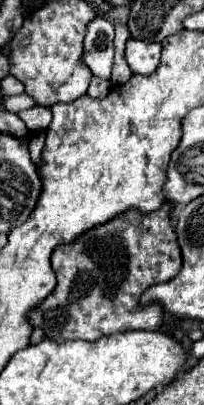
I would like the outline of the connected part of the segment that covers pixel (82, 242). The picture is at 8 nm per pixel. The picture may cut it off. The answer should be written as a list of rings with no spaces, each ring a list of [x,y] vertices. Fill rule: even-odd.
[[[164,203],[156,213],[146,217],[142,217],[136,211],[130,211],[122,217],[116,217],[114,221],[108,221],[102,227],[94,227],[86,231],[70,245],[60,245],[52,255],[52,267],[58,285],[50,293],[50,297],[46,297],[46,303],[42,303],[30,315],[32,325],[42,327],[48,337],[86,339],[86,341],[94,341],[112,333],[136,331],[136,329],[152,329],[152,331],[160,329],[164,321],[164,311],[158,305],[146,305],[146,307],[140,305],[140,297],[150,285],[164,283],[176,277],[182,267],[180,247],[168,211],[170,211],[168,203]]]

